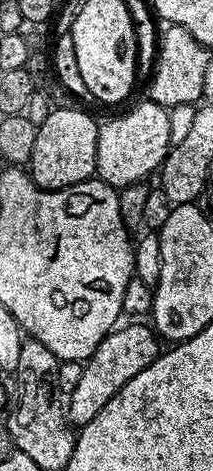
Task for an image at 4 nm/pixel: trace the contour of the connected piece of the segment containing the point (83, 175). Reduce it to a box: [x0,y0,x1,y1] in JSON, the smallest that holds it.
[28,106,99,191]

